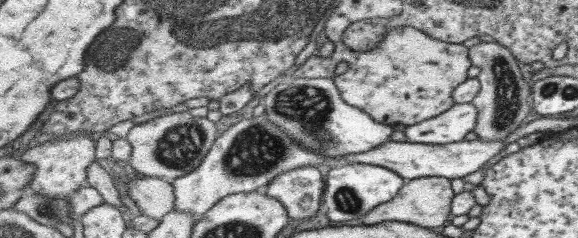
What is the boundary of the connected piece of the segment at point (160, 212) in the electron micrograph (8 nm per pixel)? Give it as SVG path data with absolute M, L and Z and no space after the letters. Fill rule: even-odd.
M138 176L132 181L130 197L142 210L142 215L160 222L176 209L178 198L173 181L149 176Z

